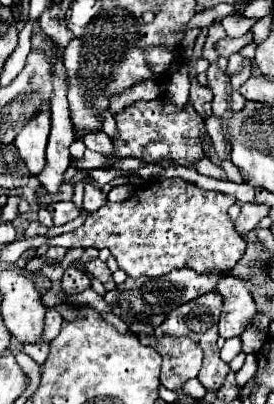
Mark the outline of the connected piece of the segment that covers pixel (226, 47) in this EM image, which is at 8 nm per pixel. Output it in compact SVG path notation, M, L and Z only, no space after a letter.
M248 31L246 35L242 35L242 37L238 37L238 39L224 37L224 39L216 41L216 51L218 51L220 57L226 57L226 59L228 59L232 53L240 53L240 49L242 49L244 45L248 45L250 41L252 41L252 31Z

